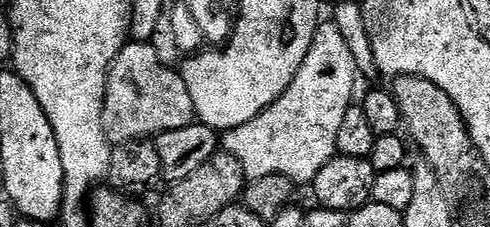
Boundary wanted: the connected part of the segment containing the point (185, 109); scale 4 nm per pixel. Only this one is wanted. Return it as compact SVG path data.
M150 42L124 44L107 74L107 93L103 103L103 129L112 145L181 130L181 126L189 126L195 119L193 98L189 98L182 75L172 65L157 58L157 50Z

